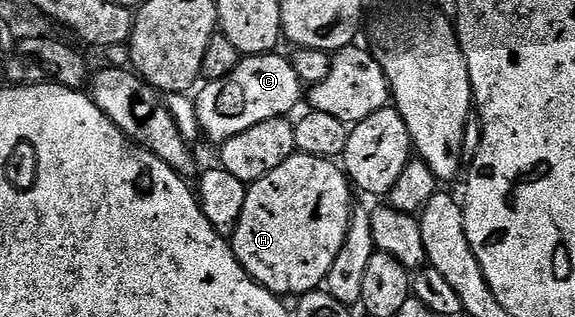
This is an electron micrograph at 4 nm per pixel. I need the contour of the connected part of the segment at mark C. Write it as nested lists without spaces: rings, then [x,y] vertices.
[[[281,53],[251,55],[242,58],[241,64],[231,73],[227,73],[227,77],[210,79],[204,86],[205,88],[198,95],[195,95],[197,116],[201,126],[201,135],[204,138],[209,138],[214,145],[225,143],[231,137],[243,133],[243,129],[251,129],[251,125],[259,125],[263,121],[271,121],[272,119],[286,118],[290,114],[288,111],[295,110],[297,102],[300,99],[302,102],[303,99],[301,78],[295,73],[292,62],[286,56],[284,59]]]

